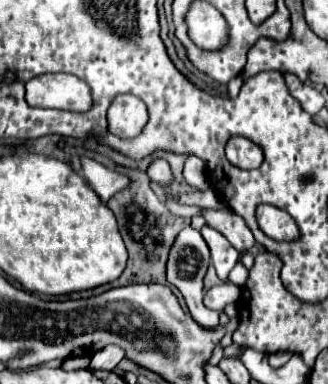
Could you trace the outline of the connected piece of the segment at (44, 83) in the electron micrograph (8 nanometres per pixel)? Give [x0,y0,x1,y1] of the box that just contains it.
[25,74,91,112]

